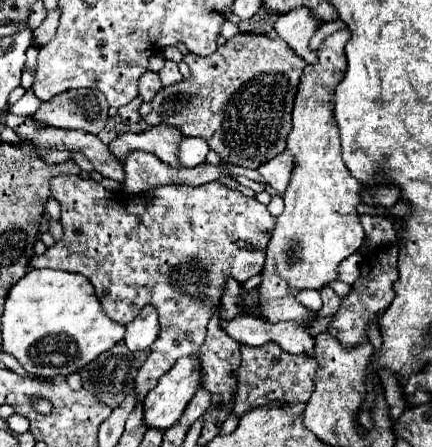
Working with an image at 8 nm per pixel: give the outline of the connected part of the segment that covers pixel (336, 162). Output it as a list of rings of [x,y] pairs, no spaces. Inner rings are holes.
[[[348,29],[328,35],[318,47],[318,63],[306,65],[300,77],[298,95],[294,101],[292,131],[286,147],[286,151],[296,157],[296,167],[284,193],[286,209],[278,217],[268,243],[262,283],[258,285],[258,313],[262,319],[272,319],[272,323],[310,323],[318,319],[316,313],[306,311],[306,307],[298,303],[298,291],[320,291],[336,281],[338,265],[356,253],[364,243],[364,231],[356,215],[362,183],[350,175],[342,161],[340,131],[334,119],[334,89],[346,71],[344,45],[348,39]]]

